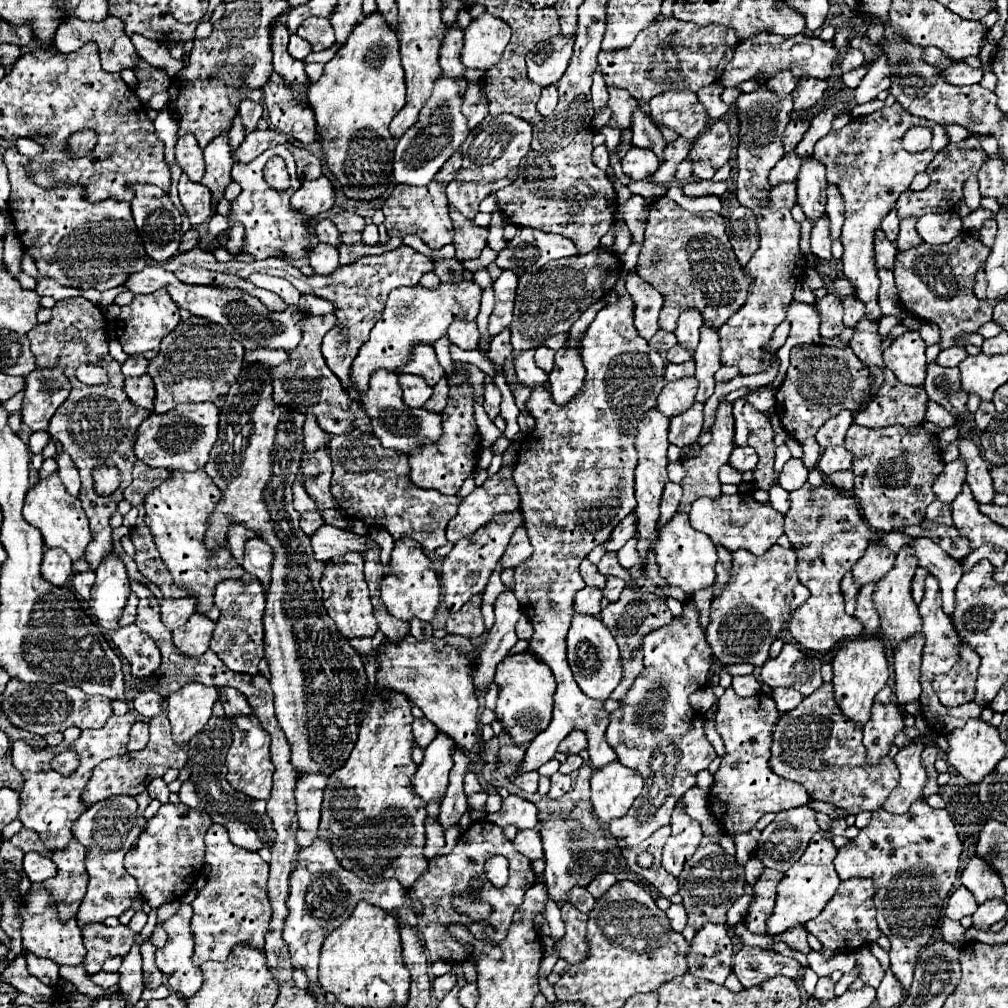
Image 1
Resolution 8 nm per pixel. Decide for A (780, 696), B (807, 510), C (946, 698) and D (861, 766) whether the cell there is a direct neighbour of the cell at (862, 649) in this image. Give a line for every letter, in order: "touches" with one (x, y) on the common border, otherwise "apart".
A: apart
B: touches (852, 638)
C: apart
D: touches (841, 709)

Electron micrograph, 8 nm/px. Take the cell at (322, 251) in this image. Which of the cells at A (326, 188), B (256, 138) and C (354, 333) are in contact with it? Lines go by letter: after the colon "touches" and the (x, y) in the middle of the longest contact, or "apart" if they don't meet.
A: apart
B: apart
C: touches (327, 273)

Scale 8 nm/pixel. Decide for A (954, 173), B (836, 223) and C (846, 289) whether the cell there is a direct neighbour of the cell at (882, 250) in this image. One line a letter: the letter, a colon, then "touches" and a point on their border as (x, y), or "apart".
A: apart
B: apart
C: apart

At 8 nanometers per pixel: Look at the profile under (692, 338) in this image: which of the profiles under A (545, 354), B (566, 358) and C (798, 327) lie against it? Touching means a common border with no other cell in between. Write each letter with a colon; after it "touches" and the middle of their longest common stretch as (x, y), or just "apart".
A: apart
B: apart
C: apart

